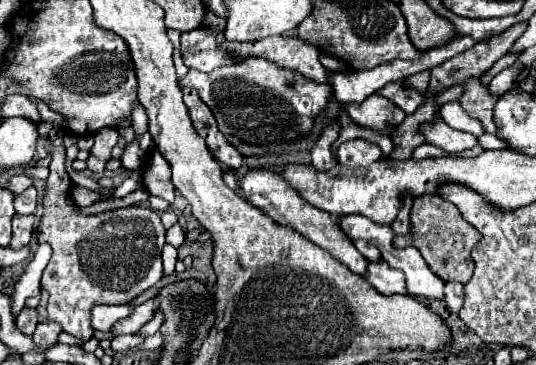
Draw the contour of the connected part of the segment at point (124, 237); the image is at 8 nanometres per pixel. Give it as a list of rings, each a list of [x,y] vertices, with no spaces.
[[[51,129],[49,133],[51,139],[51,163],[49,163],[49,179],[47,179],[47,195],[45,195],[45,211],[39,223],[41,229],[41,243],[47,241],[53,247],[53,255],[49,265],[43,271],[41,285],[43,289],[49,291],[49,321],[55,321],[65,333],[77,337],[79,341],[87,341],[93,335],[91,329],[91,307],[93,305],[121,305],[129,303],[133,297],[137,297],[141,291],[149,289],[153,283],[157,283],[163,277],[163,267],[161,267],[161,249],[165,245],[165,227],[161,223],[159,213],[151,211],[149,207],[133,205],[133,207],[123,207],[115,211],[103,211],[95,215],[81,215],[75,211],[75,203],[71,197],[71,179],[65,169],[65,157],[61,151],[61,139],[63,133],[61,129]]]

